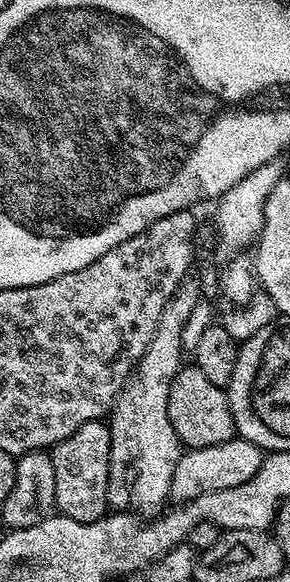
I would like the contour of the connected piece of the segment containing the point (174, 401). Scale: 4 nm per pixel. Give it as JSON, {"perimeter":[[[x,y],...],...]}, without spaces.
{"perimeter":[[[194,364],[184,365],[175,374],[167,398],[167,414],[175,434],[186,449],[219,446],[237,436],[226,389],[215,386],[215,382],[209,381]]]}

